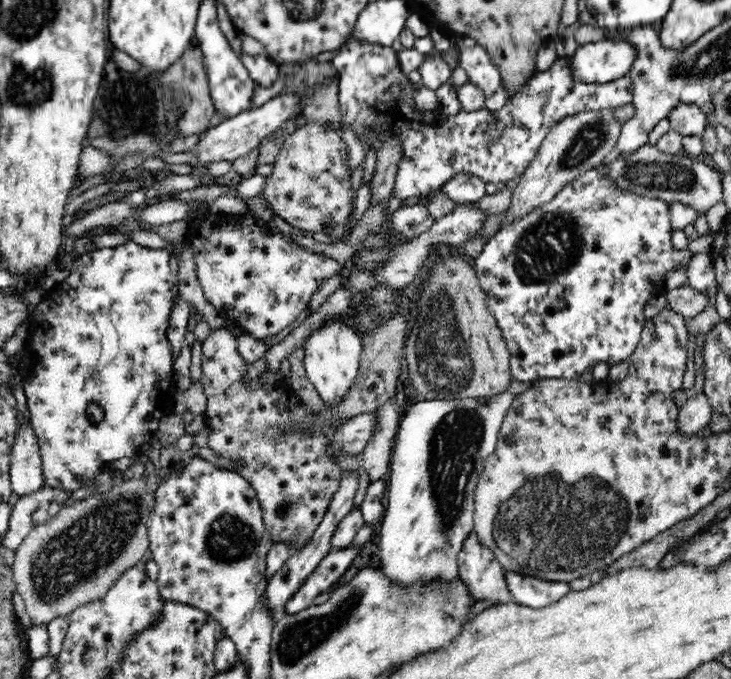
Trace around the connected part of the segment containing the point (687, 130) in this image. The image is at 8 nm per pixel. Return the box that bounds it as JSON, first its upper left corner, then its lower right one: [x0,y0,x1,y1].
[669,103,708,136]

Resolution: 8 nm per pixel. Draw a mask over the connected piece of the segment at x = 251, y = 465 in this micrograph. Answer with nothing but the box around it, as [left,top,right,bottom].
[200,329,344,552]

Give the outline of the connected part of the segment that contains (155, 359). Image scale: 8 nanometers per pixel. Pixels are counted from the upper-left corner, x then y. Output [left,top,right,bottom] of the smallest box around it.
[21,242,179,492]

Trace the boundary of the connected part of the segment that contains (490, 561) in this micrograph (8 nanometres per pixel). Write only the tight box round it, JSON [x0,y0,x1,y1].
[457,531,512,604]

